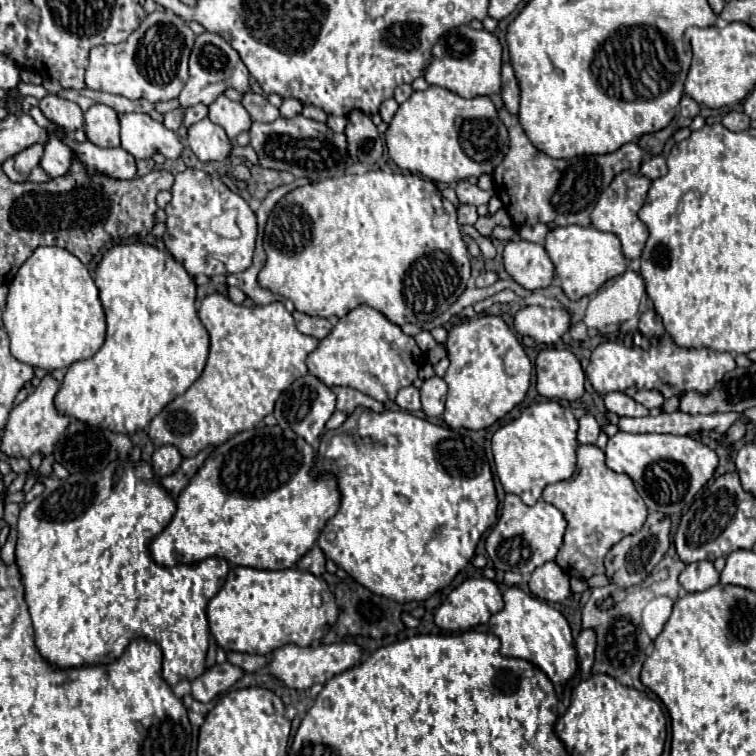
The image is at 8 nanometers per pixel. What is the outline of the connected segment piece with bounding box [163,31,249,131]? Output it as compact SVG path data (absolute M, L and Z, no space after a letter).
M203 31L201 35L195 35L195 43L191 49L191 57L189 57L189 81L185 83L183 91L179 93L179 109L173 109L165 115L163 125L169 127L171 131L177 131L179 125L183 123L183 115L189 107L203 103L203 105L211 105L221 93L225 93L225 89L233 87L239 93L245 93L249 89L249 71L245 67L245 63L241 61L239 53L217 33L209 33Z

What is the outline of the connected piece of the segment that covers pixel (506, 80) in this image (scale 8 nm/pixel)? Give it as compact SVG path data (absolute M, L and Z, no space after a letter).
M505 63L501 67L501 99L505 103L505 109L511 113L511 115L517 115L517 79L513 79L513 69L509 67L509 63Z

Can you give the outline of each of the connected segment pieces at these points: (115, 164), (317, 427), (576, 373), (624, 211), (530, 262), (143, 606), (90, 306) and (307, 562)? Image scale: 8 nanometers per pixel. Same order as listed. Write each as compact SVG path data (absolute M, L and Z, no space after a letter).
M61 135L61 139L81 155L81 161L85 163L85 167L89 167L89 171L101 171L115 179L133 179L137 173L135 157L127 153L123 147L103 149L89 141L77 143L69 135Z
M305 375L305 377L295 379L293 385L287 391L283 391L279 395L279 399L275 401L275 419L277 419L277 425L285 427L285 429L287 427L293 429L309 445L313 445L319 439L319 435L321 435L327 419L333 415L333 411L335 411L335 395L333 395L333 391L327 385L323 385L313 375Z
M541 349L535 361L537 369L537 391L547 399L579 399L585 389L585 373L579 359L563 349Z
M623 171L619 173L611 185L603 191L603 195L599 197L593 213L591 213L591 225L599 231L607 231L619 237L621 247L623 247L623 255L627 259L639 259L641 251L645 247L645 239L649 237L645 223L641 223L641 219L637 217L639 209L645 203L645 195L649 191L649 179L645 179L643 175L635 175L631 171Z
M517 239L509 241L503 249L505 271L525 289L535 291L551 283L555 267L541 245Z
M129 459L125 461L113 461L105 471L101 473L91 473L91 475L71 475L67 479L57 479L57 477L39 477L39 481L45 485L45 491L41 497L33 499L29 505L25 505L19 513L19 523L17 523L17 545L15 545L15 561L19 567L21 583L25 587L25 603L31 613L33 629L35 629L35 645L41 657L57 667L57 669L71 669L71 667L89 667L89 665L105 665L115 659L119 659L133 639L147 639L155 641L161 651L163 651L163 679L169 687L175 687L181 679L193 681L197 675L205 671L205 655L207 655L207 645L209 645L209 625L207 625L207 603L209 599L223 587L229 563L225 559L215 559L209 557L205 561L193 563L193 565L177 565L177 567L161 567L157 565L151 555L149 555L149 543L155 535L159 535L171 521L173 511L175 511L175 499L169 497L169 493L155 481L153 469L149 463L139 461L137 465L131 465Z
M37 247L33 255L19 267L15 279L9 283L3 327L9 335L13 357L31 367L55 371L65 369L75 361L93 357L105 341L105 313L99 301L99 291L87 267L61 247Z
M313 545L309 549L309 553L297 561L297 569L309 571L309 573L313 573L317 577L323 575L325 573L325 555L323 555L321 547L319 545Z

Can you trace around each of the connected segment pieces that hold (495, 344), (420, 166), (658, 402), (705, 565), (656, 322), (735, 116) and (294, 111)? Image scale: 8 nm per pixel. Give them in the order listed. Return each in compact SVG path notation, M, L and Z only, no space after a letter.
M481 315L453 327L447 335L447 353L451 363L443 377L449 385L443 419L451 429L487 429L523 401L531 381L531 361L501 317Z
M429 85L399 105L385 131L389 157L403 169L429 177L435 183L453 185L471 175L493 173L509 151L505 125L497 119L489 97L459 97L445 87Z
M631 389L631 391L627 391L627 395L631 395L633 399L637 399L639 403L643 403L645 407L649 407L649 409L653 409L653 407L661 407L663 403L665 403L665 397L663 397L663 393L659 393L659 391L647 391L647 389L643 389L643 391L639 391L639 389Z
M711 561L689 563L679 575L679 583L685 587L685 591L705 591L719 583L719 571Z
M649 309L649 311L645 311L645 313L641 315L641 319L639 319L639 331L641 331L647 339L665 335L665 329L663 329L661 317L659 317L653 309Z
M731 111L723 117L721 121L729 131L745 131L749 129L749 117L745 113L739 113L739 111Z
M286 98L279 108L282 117L291 118L302 112L303 105L295 98Z

